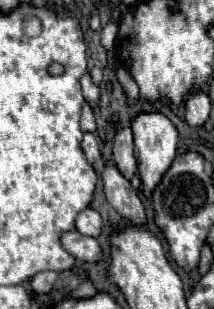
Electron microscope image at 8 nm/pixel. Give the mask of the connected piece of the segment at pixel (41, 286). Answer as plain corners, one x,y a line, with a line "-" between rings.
42,271
42,273
34,275
32,281
30,281
32,291
34,293
50,293
54,283
56,283
56,279
58,279
58,275
60,273
56,273
56,271

